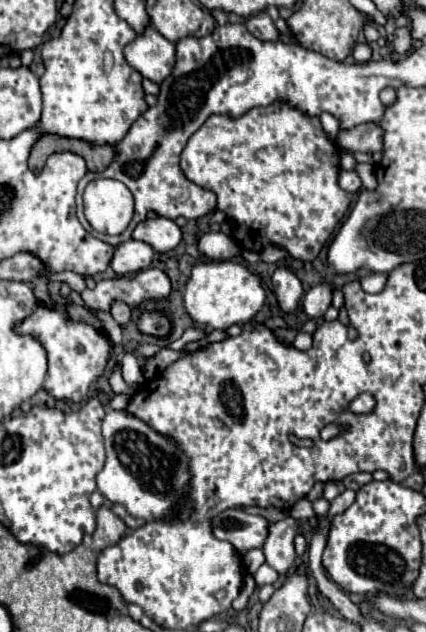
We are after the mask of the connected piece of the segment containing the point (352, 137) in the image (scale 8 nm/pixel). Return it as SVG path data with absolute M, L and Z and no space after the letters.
M362 123L354 129L340 129L336 141L342 149L350 149L354 153L376 153L382 151L384 131L378 123Z

